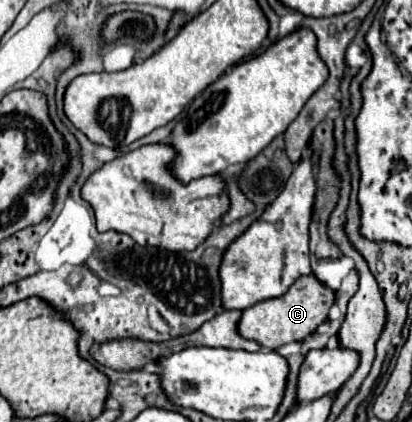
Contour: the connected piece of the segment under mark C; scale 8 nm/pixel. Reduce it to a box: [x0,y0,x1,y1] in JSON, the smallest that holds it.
[237,275,335,349]

